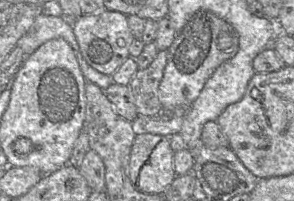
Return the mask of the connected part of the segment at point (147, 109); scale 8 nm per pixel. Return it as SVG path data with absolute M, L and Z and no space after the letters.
M167 50L158 51L153 62L147 68L138 70L128 84L133 103L141 117L154 117L162 112L158 89L166 63Z

